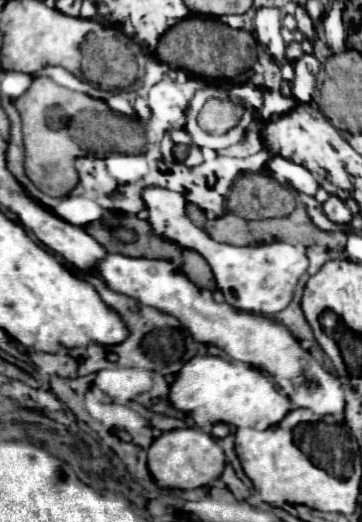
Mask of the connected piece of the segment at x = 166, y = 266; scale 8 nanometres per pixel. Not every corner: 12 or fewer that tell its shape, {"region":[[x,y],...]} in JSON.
{"region":[[108,253],[112,291],[272,375],[296,407],[344,413],[340,383],[286,327],[204,297],[166,259]]}

